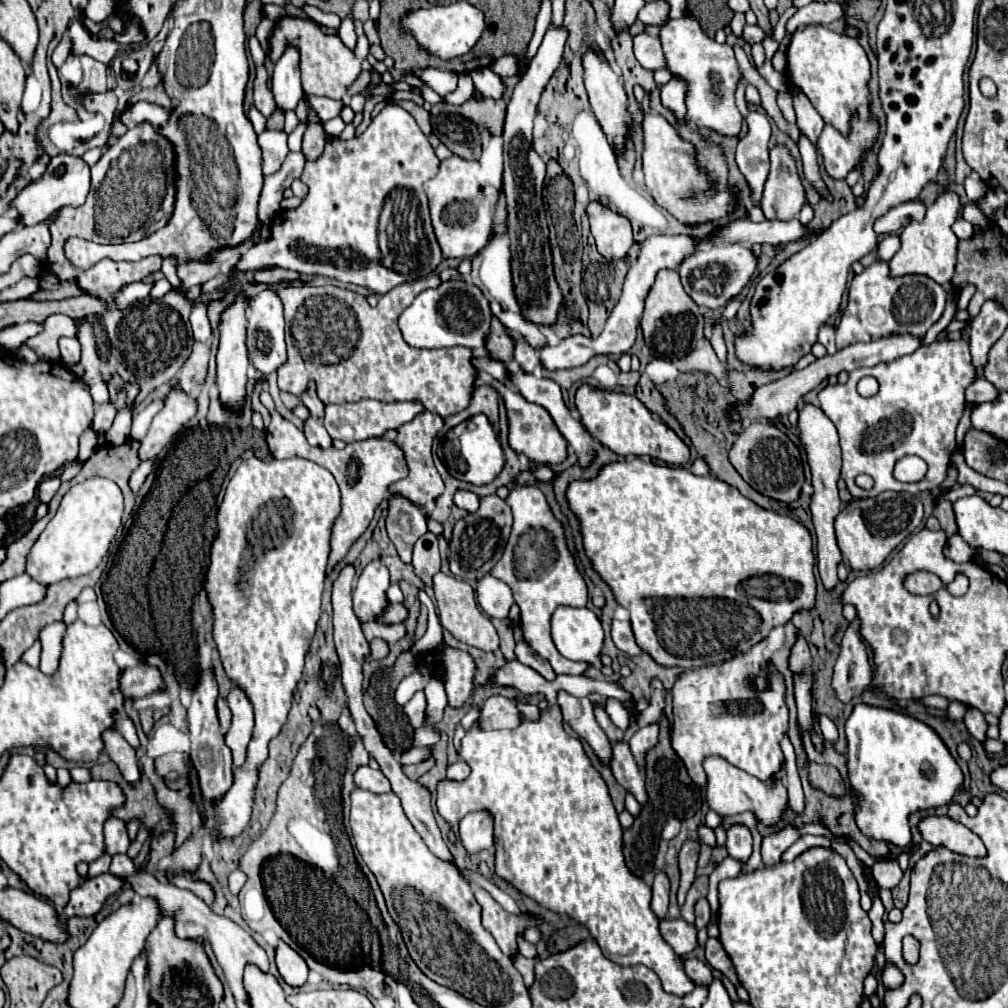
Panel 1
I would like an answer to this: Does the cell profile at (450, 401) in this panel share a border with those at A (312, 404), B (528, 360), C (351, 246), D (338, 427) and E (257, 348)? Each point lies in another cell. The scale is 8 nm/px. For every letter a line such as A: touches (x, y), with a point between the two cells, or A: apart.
A: touches (316, 391)
B: apart
C: touches (407, 281)
D: touches (379, 400)
E: touches (285, 330)

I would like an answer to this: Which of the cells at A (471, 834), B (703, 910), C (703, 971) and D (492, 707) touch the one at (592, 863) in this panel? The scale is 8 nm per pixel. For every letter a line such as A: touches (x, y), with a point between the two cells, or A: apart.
A: touches (492, 818)
B: apart
C: touches (687, 974)
D: touches (501, 728)

